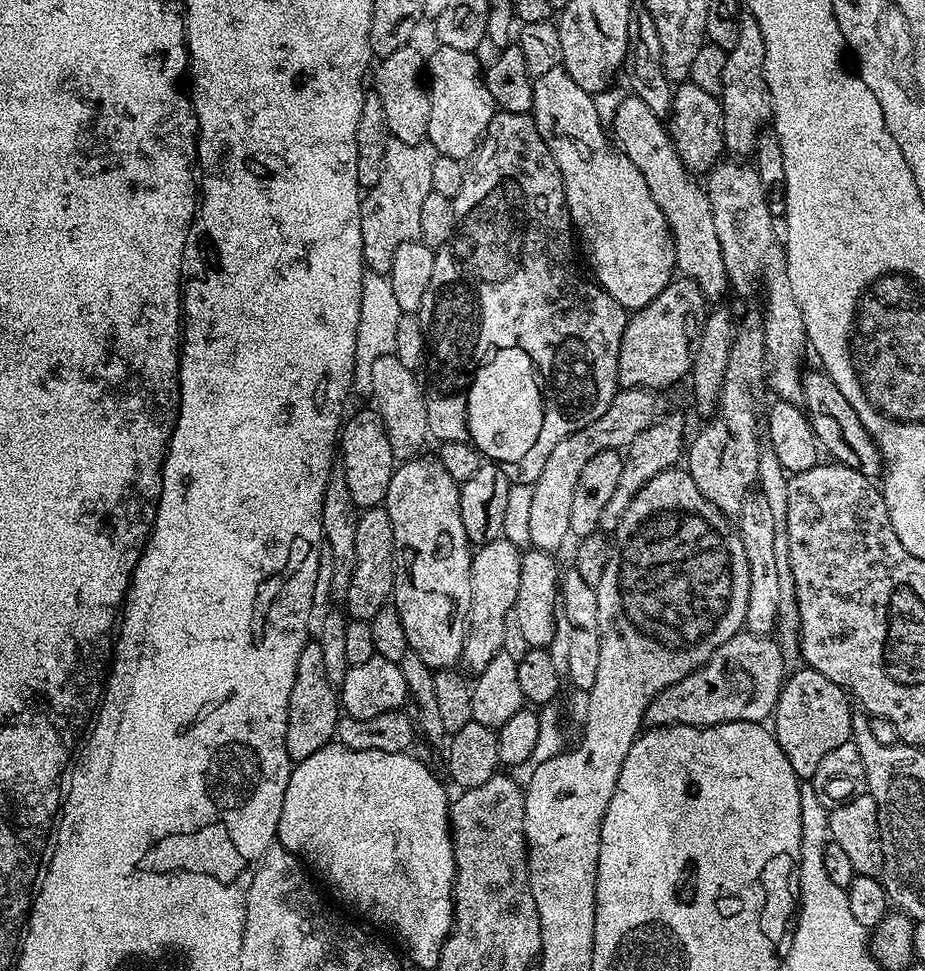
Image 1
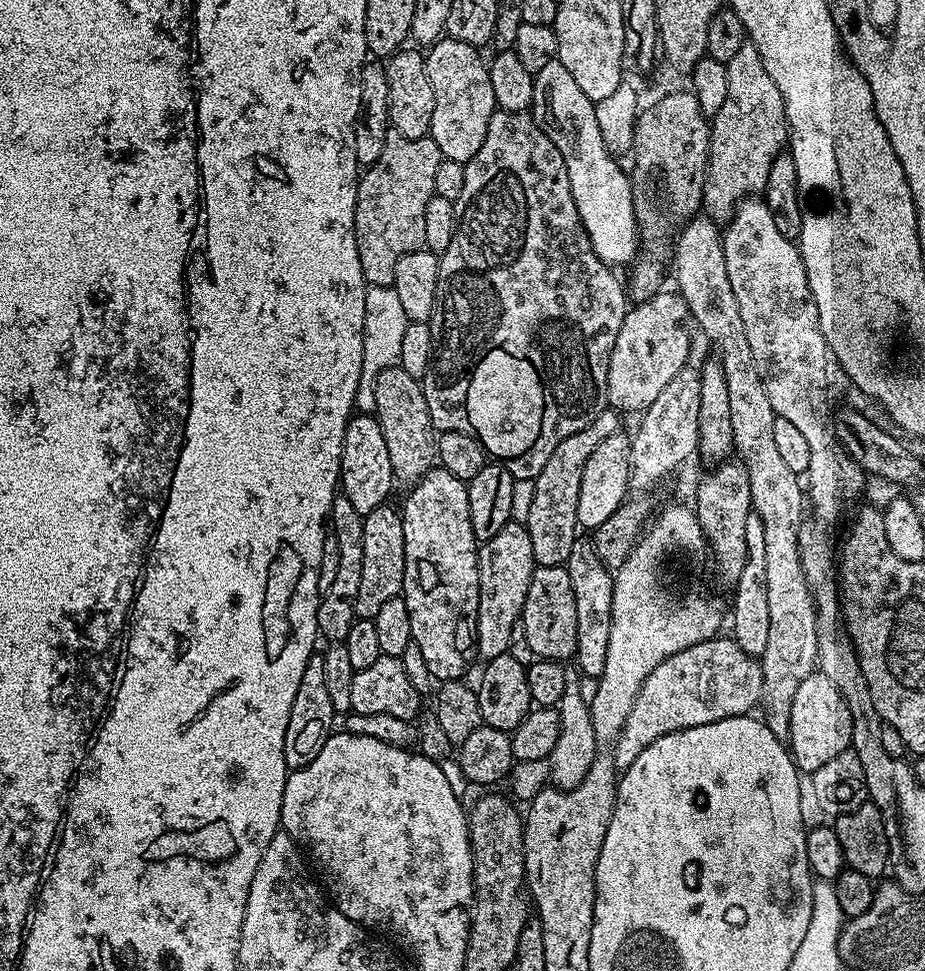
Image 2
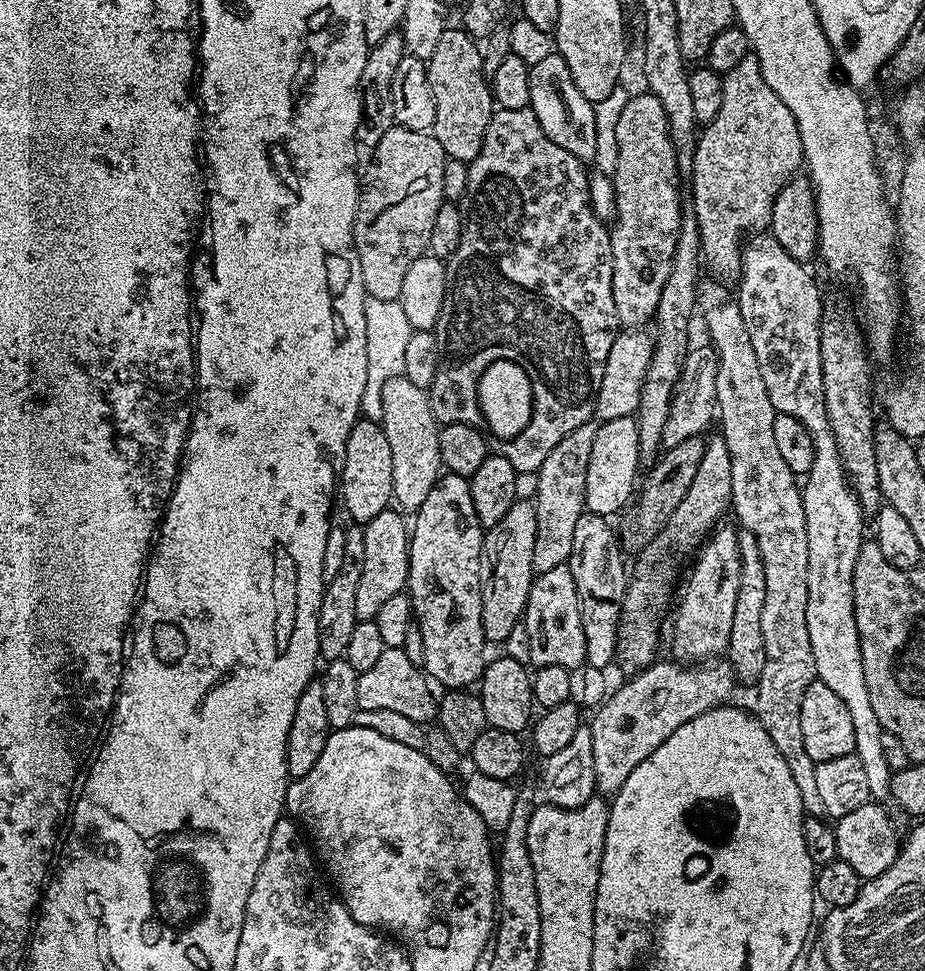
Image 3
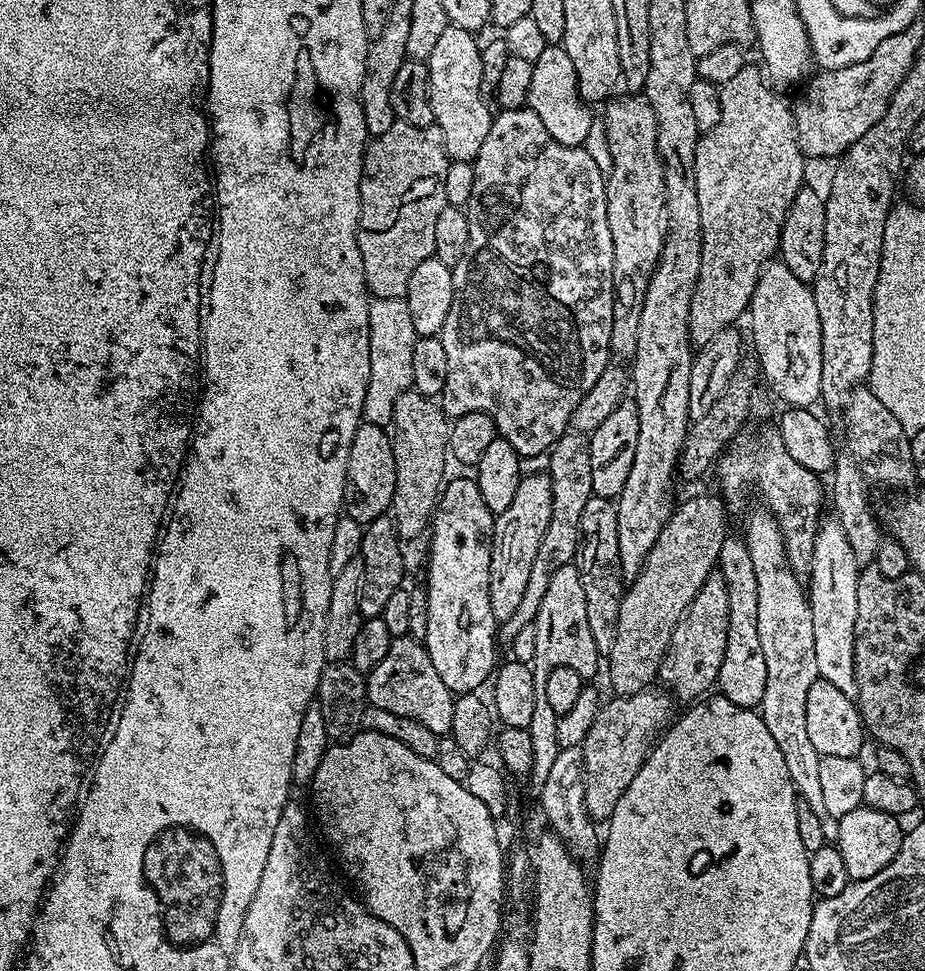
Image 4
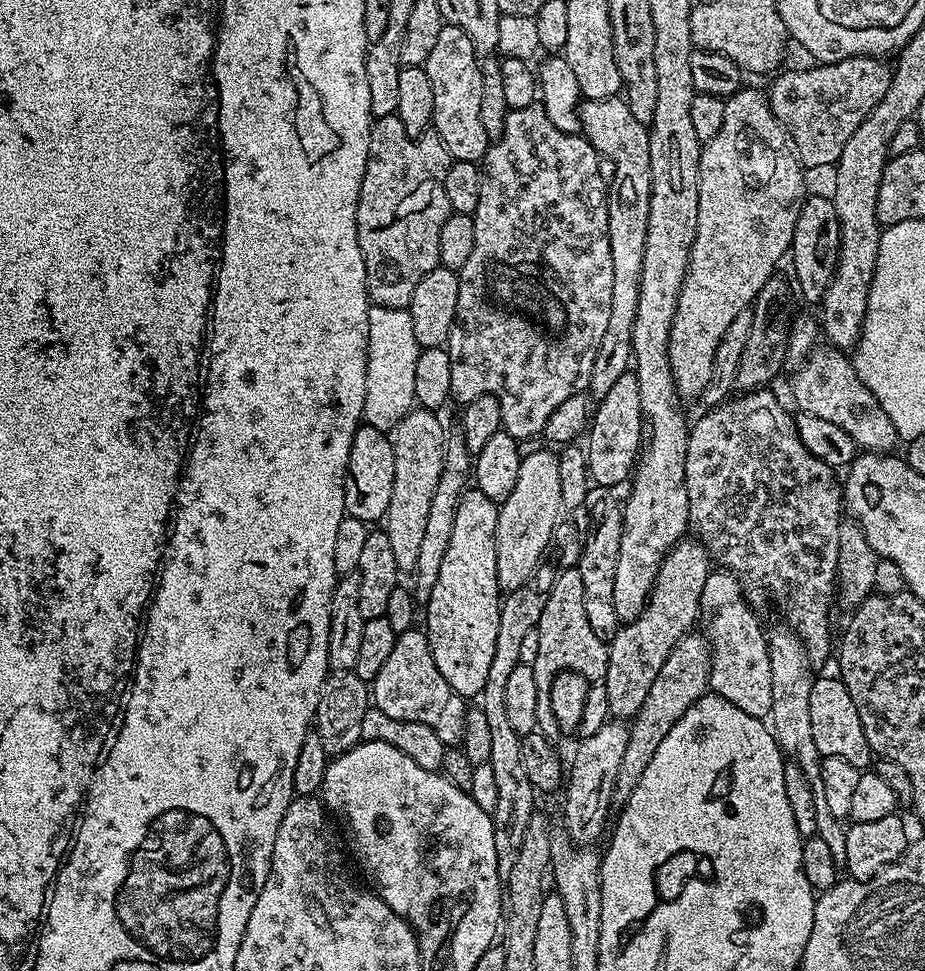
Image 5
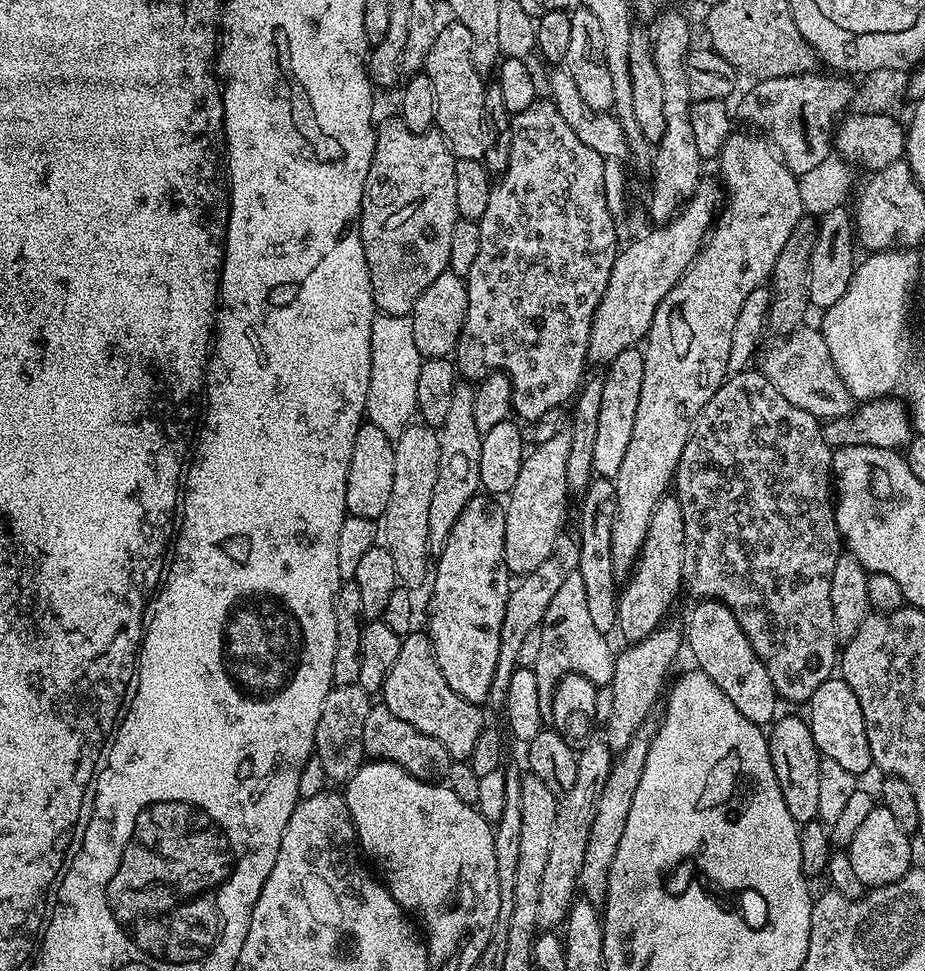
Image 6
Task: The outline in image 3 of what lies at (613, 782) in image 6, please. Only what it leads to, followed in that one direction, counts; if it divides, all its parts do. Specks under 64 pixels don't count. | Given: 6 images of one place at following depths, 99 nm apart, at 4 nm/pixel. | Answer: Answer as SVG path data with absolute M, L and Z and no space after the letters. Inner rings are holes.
M717 527L700 545L700 561L693 566L684 584L684 597L676 608L676 625L672 628L671 655L677 661L708 662L723 657L728 651L734 605L738 599L738 582L742 582L742 562L738 554L737 529L724 527Z

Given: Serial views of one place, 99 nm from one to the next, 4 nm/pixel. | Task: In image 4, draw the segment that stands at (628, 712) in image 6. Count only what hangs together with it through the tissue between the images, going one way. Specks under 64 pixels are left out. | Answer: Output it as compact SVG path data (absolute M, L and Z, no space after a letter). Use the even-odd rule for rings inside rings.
M692 496L681 508L679 505L673 511L672 517L664 524L662 534L658 534L658 542L654 542L654 550L650 550L642 570L624 589L622 606L618 610L618 635L614 637L614 650L610 650L606 657L608 680L616 696L633 696L653 687L660 675L660 663L666 654L666 646L670 646L674 626L678 626L690 602L694 602L694 594L702 590L702 582L706 582L706 578L713 575L719 565L722 542L729 535L730 528L728 516L724 513L725 501L716 496Z

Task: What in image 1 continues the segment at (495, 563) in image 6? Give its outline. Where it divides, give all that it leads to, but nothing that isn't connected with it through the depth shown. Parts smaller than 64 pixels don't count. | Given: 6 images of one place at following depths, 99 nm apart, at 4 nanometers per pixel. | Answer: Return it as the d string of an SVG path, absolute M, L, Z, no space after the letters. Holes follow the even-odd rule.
M427 454L405 460L395 465L390 486L384 495L382 507L390 514L394 526L396 547L396 577L392 587L391 603L401 615L409 649L434 670L456 668L464 639L468 633L468 611L470 610L470 566L473 549L462 526L460 509L460 485L446 474L446 466L438 458L432 460Z

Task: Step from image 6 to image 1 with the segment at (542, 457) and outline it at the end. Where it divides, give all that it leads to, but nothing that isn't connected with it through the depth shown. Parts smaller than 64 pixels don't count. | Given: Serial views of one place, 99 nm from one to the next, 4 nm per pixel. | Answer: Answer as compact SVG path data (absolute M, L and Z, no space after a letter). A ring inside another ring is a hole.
M503 538L489 544L481 544L473 551L470 566L468 633L460 655L460 664L469 673L479 674L482 670L486 670L494 654L504 650L506 618L513 615L518 598L521 555L521 549L517 545Z

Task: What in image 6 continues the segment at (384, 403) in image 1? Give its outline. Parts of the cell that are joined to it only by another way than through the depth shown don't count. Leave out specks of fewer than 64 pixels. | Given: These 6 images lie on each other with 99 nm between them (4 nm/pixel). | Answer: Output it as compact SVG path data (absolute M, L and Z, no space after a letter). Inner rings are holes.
M416 422L394 443L394 490L390 490L390 502L382 517L382 544L390 550L390 558L394 558L397 581L409 590L416 590L430 576L430 497L434 494L434 482L438 482L440 438L437 429Z

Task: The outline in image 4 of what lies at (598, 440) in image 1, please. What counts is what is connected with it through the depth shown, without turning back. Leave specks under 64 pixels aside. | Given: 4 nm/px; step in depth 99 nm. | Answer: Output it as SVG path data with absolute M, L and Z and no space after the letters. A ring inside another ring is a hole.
M567 431L556 439L548 452L550 466L548 477L552 487L552 509L550 510L550 526L546 526L546 534L542 534L542 546L538 546L538 554L534 558L534 566L530 566L530 579L526 582L526 590L522 594L522 603L518 610L510 614L510 618L502 621L498 628L498 640L501 645L510 646L522 626L533 623L542 606L542 598L546 595L546 586L550 586L550 578L554 578L554 570L564 564L571 564L577 559L580 546L580 523L582 509L592 496L592 475L590 474L589 437L583 432Z

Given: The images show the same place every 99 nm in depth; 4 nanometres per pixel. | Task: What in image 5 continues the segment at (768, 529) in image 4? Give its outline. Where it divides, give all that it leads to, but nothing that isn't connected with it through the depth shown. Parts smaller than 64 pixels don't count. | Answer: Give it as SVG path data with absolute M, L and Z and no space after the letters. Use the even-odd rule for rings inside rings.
M784 628L768 636L770 682L774 682L770 727L781 753L791 763L797 764L810 782L816 807L816 835L822 838L822 842L826 842L826 847L834 854L837 869L844 870L846 869L846 828L842 821L834 818L834 814L830 814L830 809L826 806L826 794L822 794L822 778L820 777L822 757L818 746L814 746L814 733L810 727L810 690L814 679L814 668L808 662L804 643L800 641L799 636L795 631Z

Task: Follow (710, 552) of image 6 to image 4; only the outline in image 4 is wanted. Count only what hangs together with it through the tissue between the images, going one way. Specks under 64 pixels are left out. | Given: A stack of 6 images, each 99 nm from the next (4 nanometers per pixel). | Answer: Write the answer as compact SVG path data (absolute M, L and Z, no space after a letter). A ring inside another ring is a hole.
M779 431L760 432L749 440L743 440L729 447L715 465L715 475L720 475L719 491L728 497L740 496L743 492L756 488L764 503L761 505L776 517L778 526L784 531L784 546L788 549L790 566L797 576L807 577L812 570L814 542L822 519L820 507L823 504L825 507L826 504L825 485L824 488L820 485L821 477L817 473L794 462L794 457L786 450L786 446L782 446Z

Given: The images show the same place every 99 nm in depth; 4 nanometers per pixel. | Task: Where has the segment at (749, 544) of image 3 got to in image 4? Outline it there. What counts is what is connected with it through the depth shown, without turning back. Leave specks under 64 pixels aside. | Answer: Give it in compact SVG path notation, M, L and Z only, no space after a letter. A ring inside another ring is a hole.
M739 535L724 537L718 575L726 582L726 594L730 598L726 658L722 658L722 670L716 679L718 692L734 702L734 706L755 709L762 702L762 694L766 694L766 657L762 655L762 642L758 639L758 582L754 562L746 542Z

